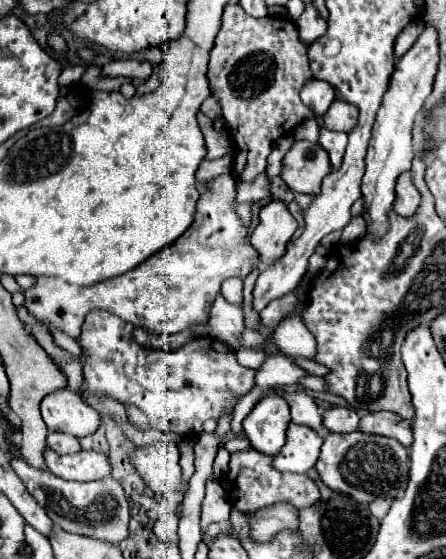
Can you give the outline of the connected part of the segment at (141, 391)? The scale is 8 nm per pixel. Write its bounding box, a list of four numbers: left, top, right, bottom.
[77,310,255,436]

